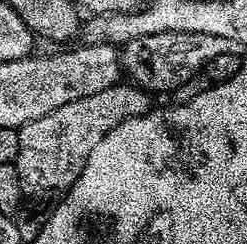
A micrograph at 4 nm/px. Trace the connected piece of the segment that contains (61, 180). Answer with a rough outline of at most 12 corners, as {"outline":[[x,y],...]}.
{"outline":[[118,84],[19,129],[26,196],[75,184],[91,148],[151,109]]}

